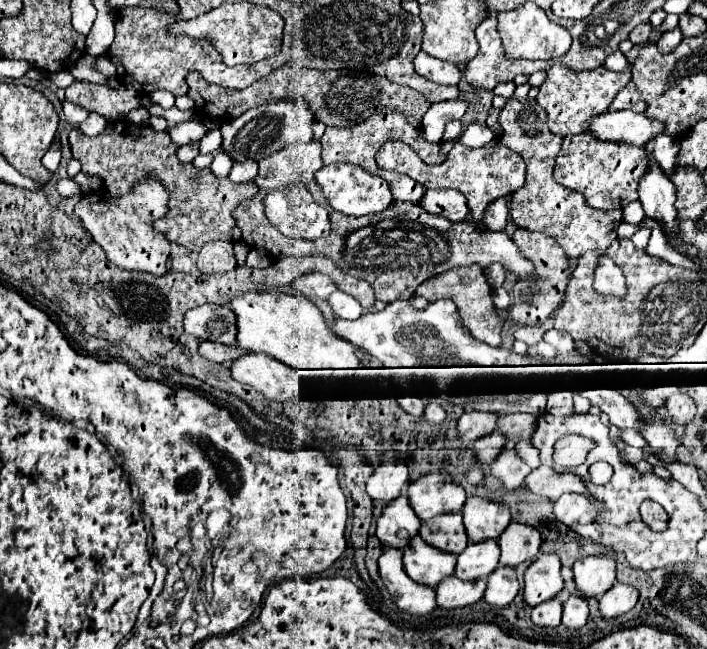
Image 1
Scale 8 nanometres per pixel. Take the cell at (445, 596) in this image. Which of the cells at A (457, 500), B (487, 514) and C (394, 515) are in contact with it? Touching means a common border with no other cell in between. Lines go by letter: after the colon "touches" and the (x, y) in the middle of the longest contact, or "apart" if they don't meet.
A: apart
B: apart
C: apart

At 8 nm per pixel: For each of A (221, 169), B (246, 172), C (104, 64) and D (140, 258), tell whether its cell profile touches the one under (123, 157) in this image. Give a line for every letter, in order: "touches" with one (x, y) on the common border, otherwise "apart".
A: touches (215, 174)
B: touches (238, 182)
C: apart
D: touches (155, 219)

